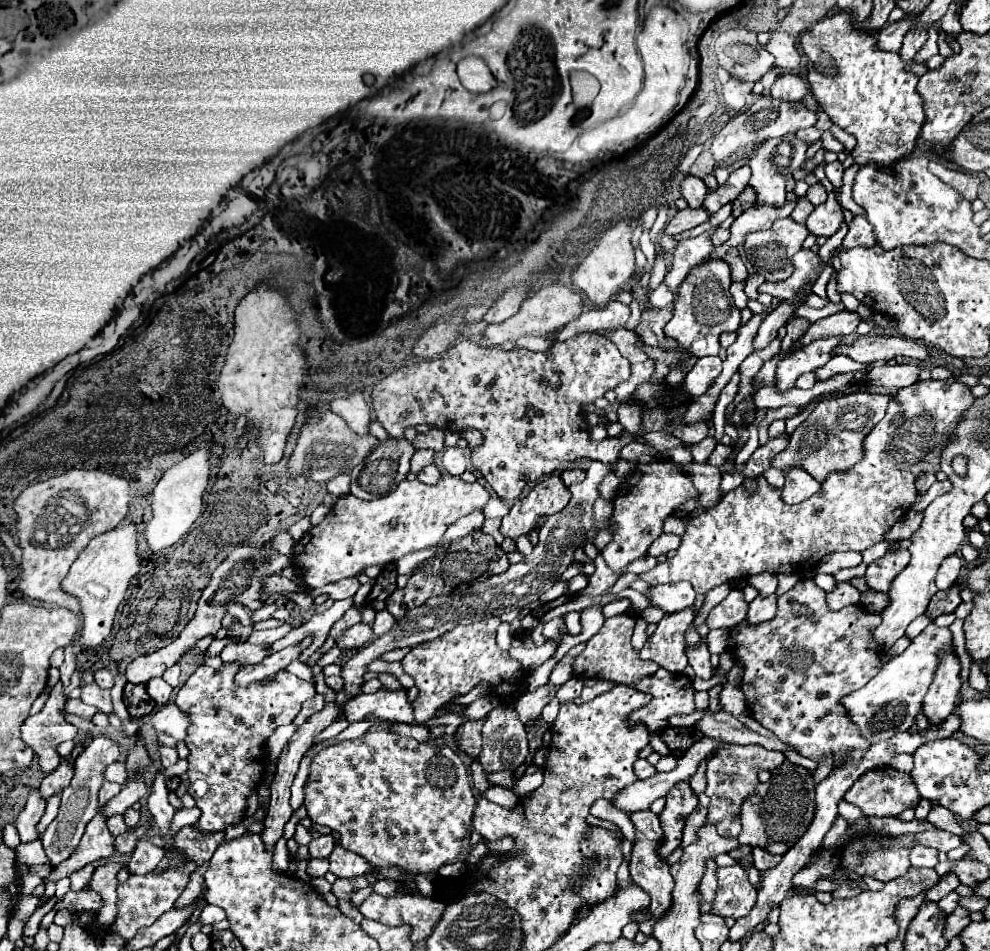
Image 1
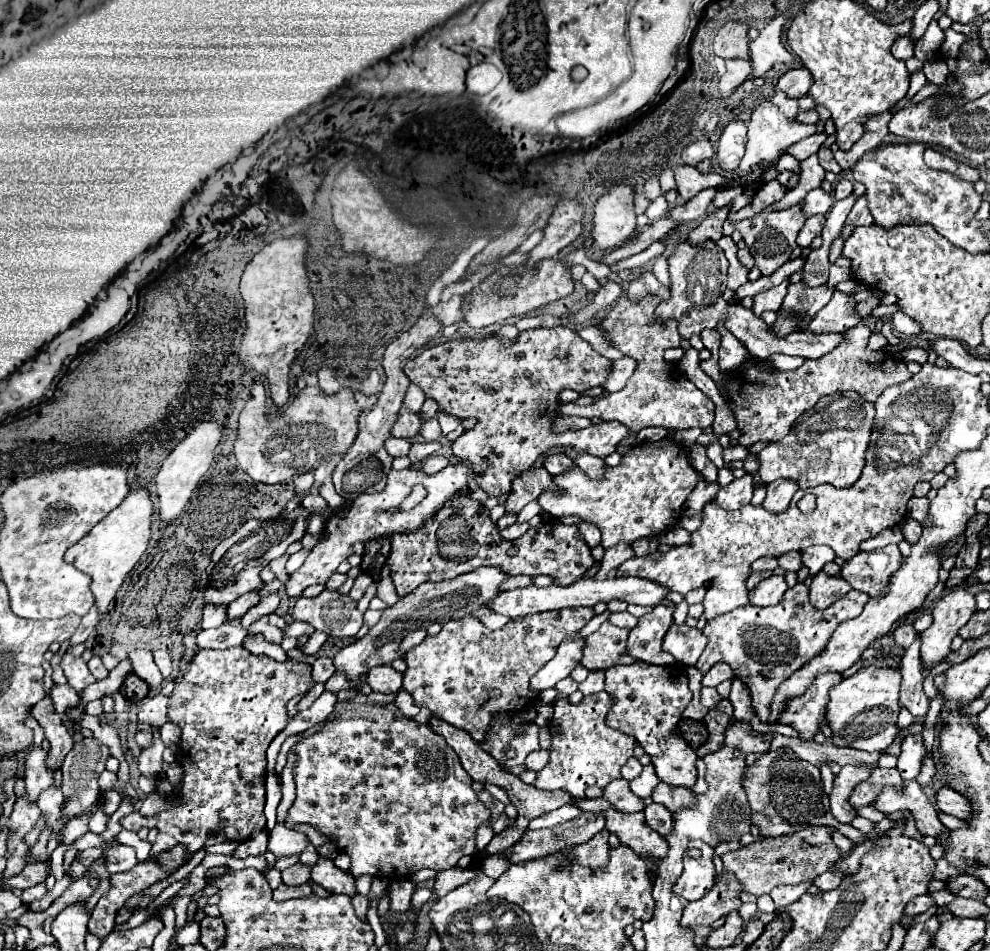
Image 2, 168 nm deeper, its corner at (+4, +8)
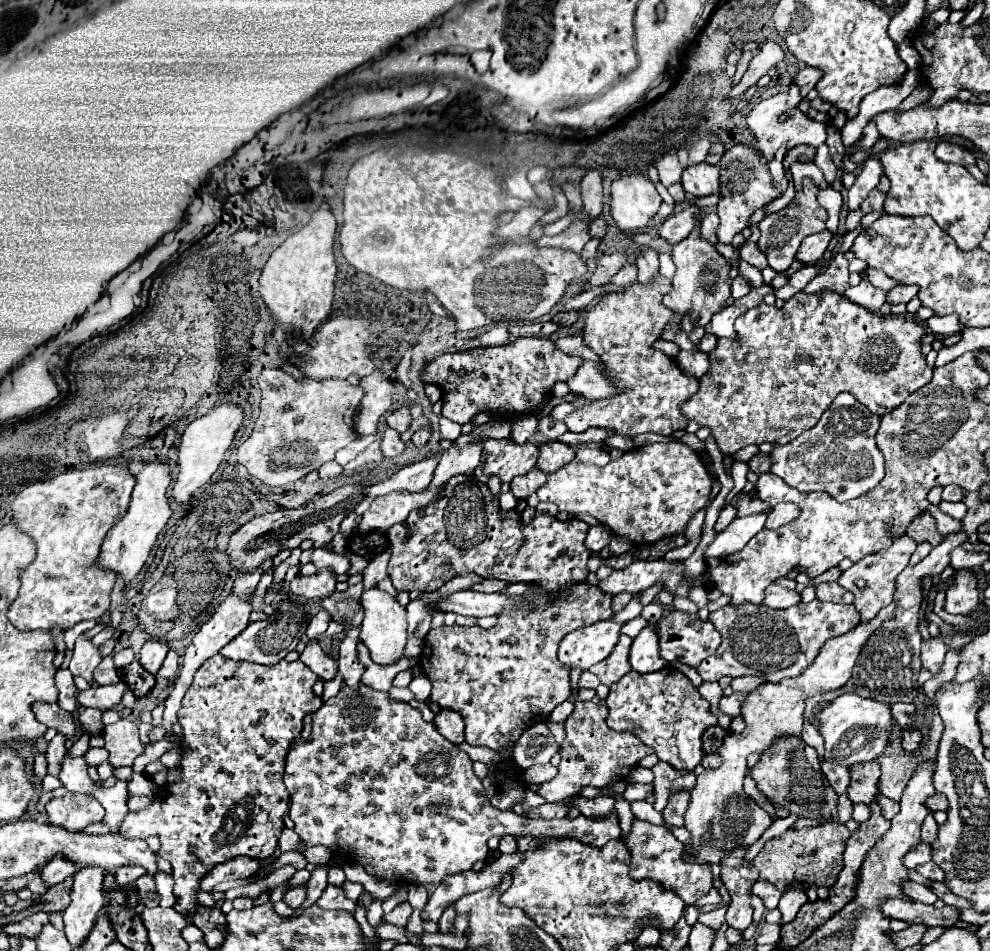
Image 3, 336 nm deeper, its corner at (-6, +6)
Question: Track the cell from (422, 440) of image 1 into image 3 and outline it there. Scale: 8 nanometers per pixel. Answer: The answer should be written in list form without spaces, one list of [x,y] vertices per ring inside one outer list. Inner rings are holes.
[[[408,406],[398,408],[398,410],[394,410],[394,412],[388,416],[388,426],[394,428],[396,432],[400,432],[400,434],[404,434],[404,432],[408,430],[410,422],[412,422],[412,416],[410,416],[410,408],[408,408]]]

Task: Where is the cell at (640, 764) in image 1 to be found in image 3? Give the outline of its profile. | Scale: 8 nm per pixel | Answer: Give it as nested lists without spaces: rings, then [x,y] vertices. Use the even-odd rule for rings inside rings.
[[[636,766],[632,768],[630,772],[630,782],[640,782],[640,784],[650,784],[654,780],[654,774],[648,770],[648,768],[642,768],[642,766]]]

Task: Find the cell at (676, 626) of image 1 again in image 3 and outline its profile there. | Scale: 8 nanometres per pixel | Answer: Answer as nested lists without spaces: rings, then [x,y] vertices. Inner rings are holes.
[[[648,624],[640,630],[640,634],[634,638],[630,648],[630,664],[636,672],[656,672],[668,666],[668,662],[660,656],[658,646],[660,636],[656,636],[656,624]]]

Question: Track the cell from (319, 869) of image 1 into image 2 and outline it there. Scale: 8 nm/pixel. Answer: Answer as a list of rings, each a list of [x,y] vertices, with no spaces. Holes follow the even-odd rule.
[[[294,864],[294,866],[290,866],[290,868],[286,868],[284,872],[282,872],[282,882],[286,884],[286,886],[300,886],[300,884],[306,884],[308,880],[310,880],[310,870],[312,868],[308,868],[308,866],[304,866],[304,864]]]

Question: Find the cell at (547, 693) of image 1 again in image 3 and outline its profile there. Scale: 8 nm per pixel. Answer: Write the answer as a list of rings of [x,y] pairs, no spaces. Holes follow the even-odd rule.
[[[604,620],[566,634],[558,648],[558,660],[570,670],[588,670],[612,652],[618,642],[620,628],[622,624]]]

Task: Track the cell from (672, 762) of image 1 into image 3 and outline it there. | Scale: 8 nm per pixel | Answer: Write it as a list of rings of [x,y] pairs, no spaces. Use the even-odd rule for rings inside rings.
[[[628,784],[628,788],[626,788],[626,792],[622,794],[628,802],[636,802],[636,800],[646,800],[650,794],[654,792],[654,788],[652,788],[652,784]]]

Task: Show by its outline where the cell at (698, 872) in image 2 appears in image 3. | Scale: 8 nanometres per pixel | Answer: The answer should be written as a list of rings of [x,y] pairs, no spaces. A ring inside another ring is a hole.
[[[634,820],[632,830],[626,836],[626,846],[630,848],[630,854],[632,854],[632,862],[630,862],[632,878],[636,880],[654,878],[666,888],[674,890],[688,906],[704,898],[714,886],[710,864],[684,864],[682,862],[684,846],[674,838],[674,834],[666,826],[654,826],[644,820]]]

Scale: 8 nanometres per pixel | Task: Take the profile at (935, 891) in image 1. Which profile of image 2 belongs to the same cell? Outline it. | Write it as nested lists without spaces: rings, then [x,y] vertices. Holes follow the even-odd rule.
[[[922,894],[922,896],[914,898],[914,900],[906,906],[906,910],[904,910],[902,918],[900,918],[900,926],[904,926],[904,928],[906,928],[908,924],[912,924],[912,920],[914,920],[914,916],[916,916],[916,914],[926,912],[930,906],[934,906],[934,900],[932,900],[932,896],[930,896],[930,894]]]

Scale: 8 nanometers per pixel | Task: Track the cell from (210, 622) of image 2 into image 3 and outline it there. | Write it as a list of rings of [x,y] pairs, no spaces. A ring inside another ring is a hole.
[[[256,568],[252,574],[240,574],[236,580],[234,580],[234,588],[232,588],[232,594],[234,596],[252,596],[258,582],[260,582],[260,576],[262,576],[262,568]]]

